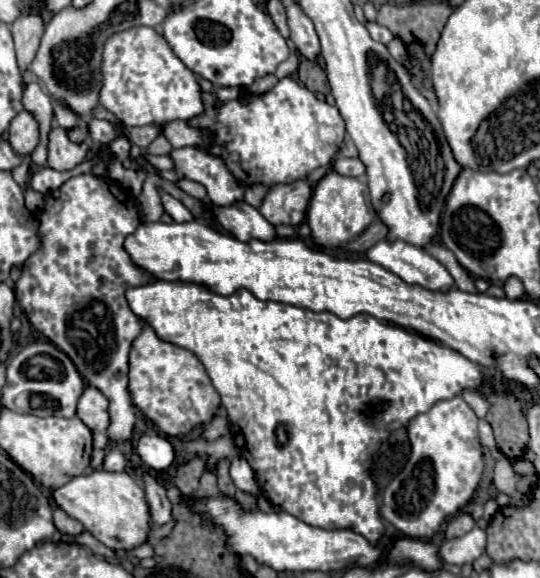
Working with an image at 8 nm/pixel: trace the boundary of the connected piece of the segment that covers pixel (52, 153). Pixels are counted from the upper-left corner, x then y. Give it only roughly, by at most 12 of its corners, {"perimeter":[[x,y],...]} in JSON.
{"perimeter":[[53,126],[47,166],[73,170],[91,146],[73,142],[65,128]]}

